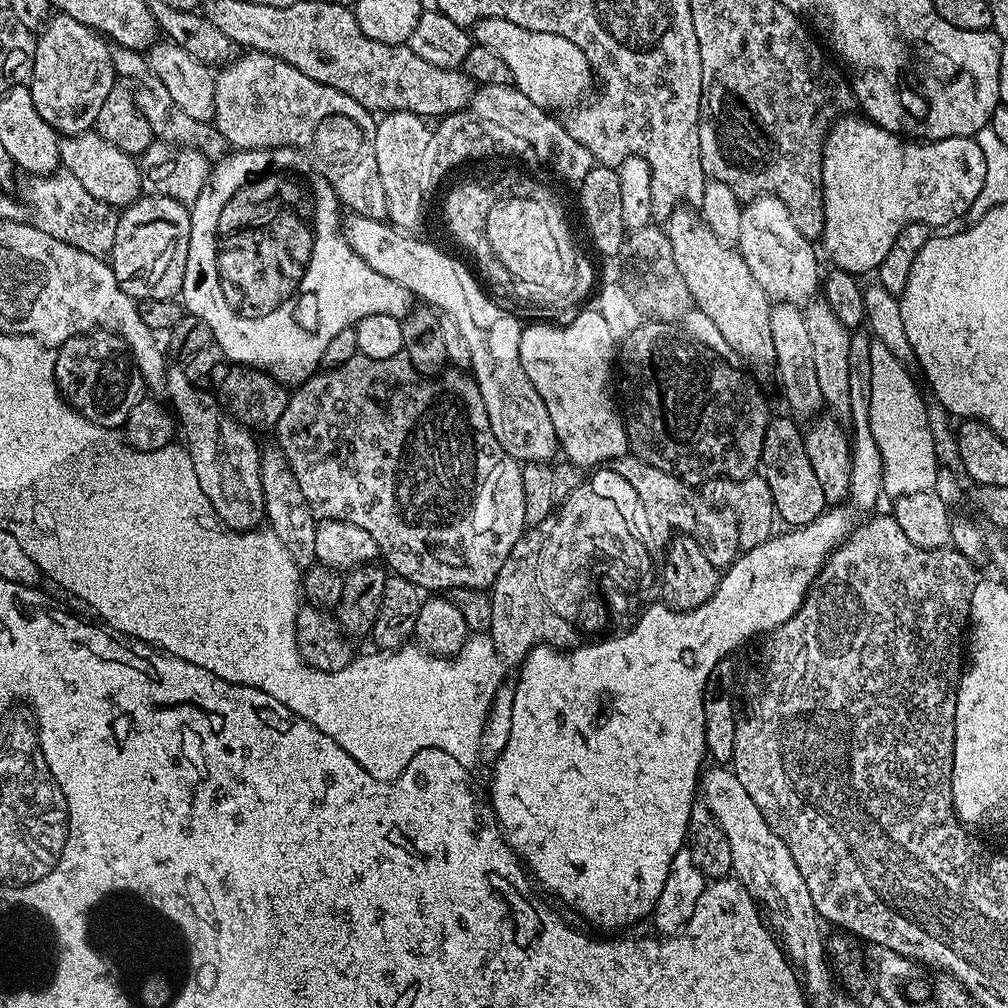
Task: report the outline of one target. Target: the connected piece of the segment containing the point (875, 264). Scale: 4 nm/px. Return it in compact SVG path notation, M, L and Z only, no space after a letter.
M844 114L839 117L833 123L832 127L828 130L828 136L824 140L824 235L822 237L822 245L826 251L832 255L832 264L835 267L840 268L843 272L851 272L853 274L861 274L860 272L872 272L875 273L879 269L882 258L886 258L886 254L890 254L890 246L894 246L894 238L898 238L898 234L902 234L902 230L908 224L913 224L914 222L922 222L929 226L937 226L936 224L948 224L951 220L956 220L959 218L967 217L968 211L971 208L971 204L974 202L975 198L978 197L978 192L982 190L982 184L986 177L986 159L982 156L982 150L976 145L975 139L971 136L963 136L962 138L946 138L945 140L933 140L931 142L913 142L908 138L901 138L895 132L887 132L886 129L880 128L878 125L873 124L871 120L865 118L863 115L855 114L856 116L848 116L852 114Z

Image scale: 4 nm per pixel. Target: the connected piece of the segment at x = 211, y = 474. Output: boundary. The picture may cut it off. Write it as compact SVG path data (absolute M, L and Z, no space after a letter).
M169 367L166 396L172 399L170 406L178 421L179 431L180 428L184 431L182 440L194 462L194 474L198 474L198 486L202 486L202 490L210 498L220 521L228 528L237 530L251 530L261 527L266 516L266 505L262 490L262 474L260 473L261 445L256 444L255 438L252 437L255 435L243 424L237 422L211 391L194 386L194 383L186 378L183 367Z

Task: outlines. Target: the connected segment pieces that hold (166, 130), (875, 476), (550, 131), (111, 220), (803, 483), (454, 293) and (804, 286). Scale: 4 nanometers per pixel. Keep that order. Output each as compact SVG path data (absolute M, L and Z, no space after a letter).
M113 47L112 65L121 81L131 82L133 85L140 84L140 88L135 89L136 101L142 110L142 114L146 114L146 122L150 122L150 130L157 141L169 146L197 148L212 162L219 161L225 155L226 141L223 134L211 123L196 120L192 115L186 114L176 104L173 104L170 98L170 90L166 90L166 86L162 86L158 77L153 76L152 71L148 69L147 59L137 49Z
M853 335L850 342L850 424L852 442L852 469L850 470L850 504L856 508L872 508L879 502L884 492L884 471L882 454L878 442L874 442L870 430L870 350L873 341L867 335Z
M511 83L479 85L473 91L470 106L480 112L484 119L496 121L503 129L512 127L516 136L524 136L528 145L533 145L540 152L543 162L550 163L558 175L577 177L582 181L594 167L590 150L586 150L586 146L582 146L582 142L578 142L563 123L559 124L549 109L534 106L534 102L530 102L530 98L526 98L526 94L522 94L522 90L518 90Z
M57 170L51 176L33 179L32 184L32 216L31 223L46 230L54 238L82 250L86 254L104 258L114 246L114 230L118 230L120 221L117 209L103 204L94 194L89 194L74 178L74 174Z
M773 415L769 419L760 463L763 478L770 486L770 494L774 498L777 517L788 523L785 525L803 526L822 515L826 510L826 501L822 485L818 478L814 478L814 466L810 466L810 458L806 458L801 425L796 425L797 421L791 415L788 416Z
M348 214L343 217L342 231L346 242L370 266L370 270L378 270L378 274L384 274L386 278L398 282L398 286L406 286L406 290L412 292L413 297L420 296L425 305L439 310L441 313L454 318L458 327L470 346L470 372L476 381L478 390L482 394L482 402L486 402L486 414L490 418L490 426L494 430L494 438L515 460L530 464L543 464L551 461L552 455L557 455L558 441L554 422L546 410L546 402L534 390L534 382L526 378L526 370L522 370L522 358L520 357L520 334L522 324L519 324L506 309L491 300L493 297L486 291L485 285L478 279L477 273L467 263L455 260L448 252L435 248L428 240L419 240L416 234L409 234L393 226L387 219L375 220L365 216Z
M758 196L741 207L742 230L738 241L740 257L750 266L750 274L773 301L803 305L817 295L822 284L820 260L813 241L804 237L794 226L790 210L776 196Z

